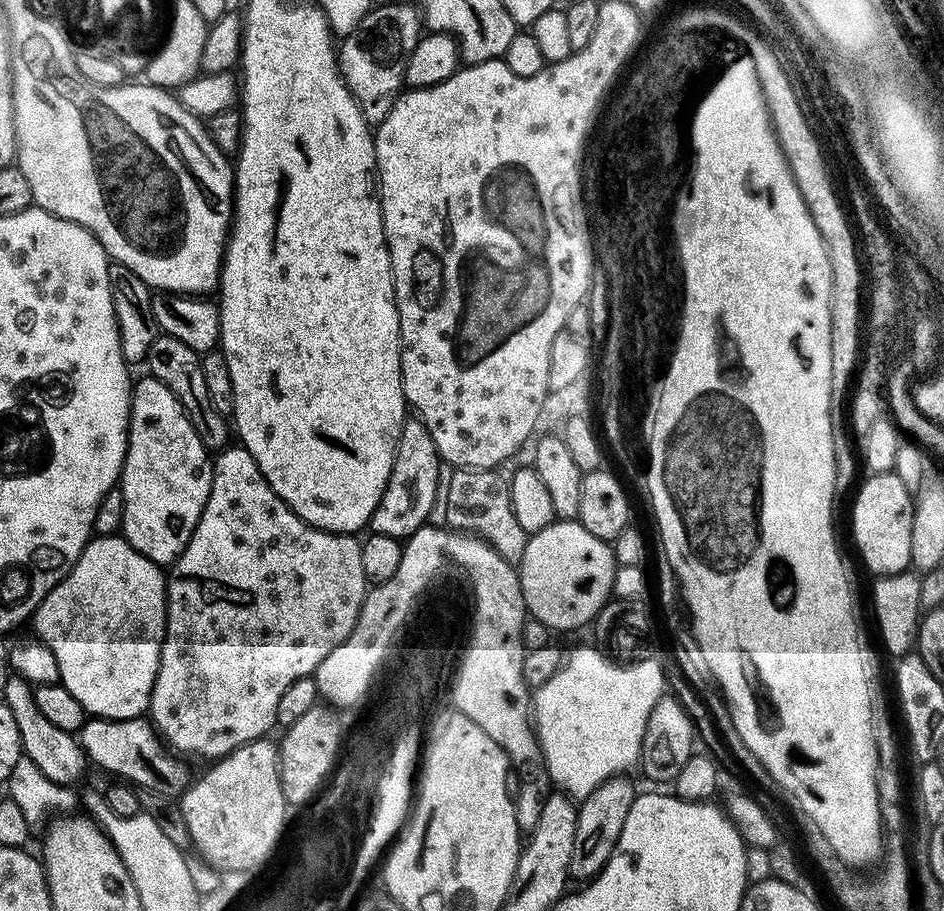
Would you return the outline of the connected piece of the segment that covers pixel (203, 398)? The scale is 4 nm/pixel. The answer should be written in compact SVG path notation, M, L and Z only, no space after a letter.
M160 334L149 348L146 367L148 366L147 371L154 379L163 382L172 391L174 398L178 398L198 438L202 438L204 447L209 450L220 450L229 443L230 424L229 421L228 424L224 421L227 420L225 413L214 410L214 402L210 402L210 394L206 394L206 381L202 379L200 357L201 353L186 346L186 342L178 342L178 338Z

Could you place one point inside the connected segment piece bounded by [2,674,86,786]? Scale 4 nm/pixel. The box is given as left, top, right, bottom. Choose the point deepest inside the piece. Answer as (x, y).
(58, 753)

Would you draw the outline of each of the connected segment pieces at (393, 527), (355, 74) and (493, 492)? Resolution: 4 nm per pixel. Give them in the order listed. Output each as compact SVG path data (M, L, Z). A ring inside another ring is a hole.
M418 418L405 419L404 428L400 431L400 440L396 444L396 457L394 458L394 466L390 470L390 478L386 482L386 490L382 494L370 521L371 531L375 534L407 538L413 536L418 529L425 527L429 523L428 515L431 514L432 507L435 504L437 507L438 504L438 493L442 488L440 468L442 469L440 454L436 451L434 438L430 438L424 423Z
M390 4L377 8L371 9L360 25L341 39L337 49L340 75L345 78L360 113L370 126L378 126L384 121L395 104L404 84L408 60L414 46L422 39L422 17L415 5Z
M458 468L446 480L442 492L443 523L458 532L470 532L485 540L506 562L519 565L529 534L519 525L511 504L509 481L491 468Z

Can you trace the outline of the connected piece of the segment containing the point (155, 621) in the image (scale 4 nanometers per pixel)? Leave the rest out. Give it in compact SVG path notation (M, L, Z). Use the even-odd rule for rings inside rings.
M117 534L89 539L74 567L36 608L30 625L36 631L35 639L54 654L60 683L82 702L85 713L105 720L126 720L143 717L149 711L167 622L166 576L161 565L138 554L123 535Z

